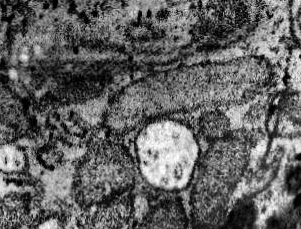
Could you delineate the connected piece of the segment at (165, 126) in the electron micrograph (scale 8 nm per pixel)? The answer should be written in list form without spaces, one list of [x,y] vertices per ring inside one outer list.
[[[168,117],[152,119],[140,129],[136,137],[136,151],[138,151],[138,167],[140,167],[142,177],[146,179],[148,185],[162,191],[186,189],[200,157],[194,131],[188,125],[168,119]]]

